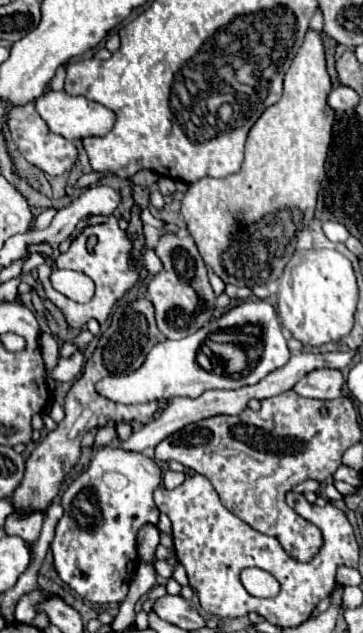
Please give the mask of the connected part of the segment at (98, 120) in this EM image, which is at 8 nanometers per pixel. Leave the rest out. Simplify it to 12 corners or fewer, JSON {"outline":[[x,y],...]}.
{"outline":[[66,91],[38,97],[36,111],[70,141],[104,137],[108,107]]}

